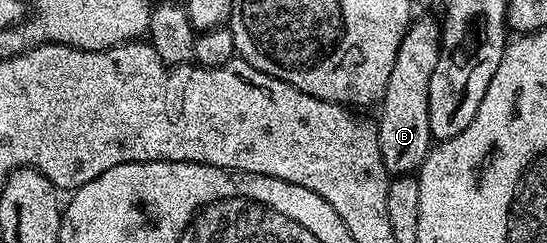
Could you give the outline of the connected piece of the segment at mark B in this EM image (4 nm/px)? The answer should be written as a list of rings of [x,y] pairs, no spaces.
[[[428,16],[413,19],[409,24],[402,46],[398,46],[398,58],[394,58],[394,70],[390,70],[390,82],[386,82],[386,94],[378,105],[382,162],[393,177],[419,173],[434,147],[428,107],[430,78],[440,53],[440,25],[439,19],[431,20]]]

